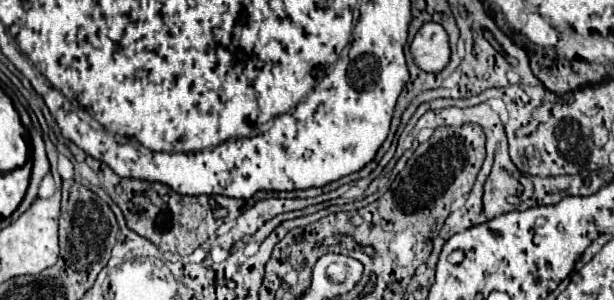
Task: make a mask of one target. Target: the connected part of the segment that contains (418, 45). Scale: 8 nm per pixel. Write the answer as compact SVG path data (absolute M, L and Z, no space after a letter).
M426 22L414 36L410 44L414 62L424 72L440 72L450 60L448 34L436 22Z

